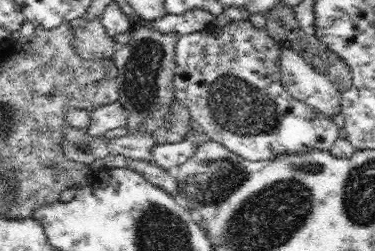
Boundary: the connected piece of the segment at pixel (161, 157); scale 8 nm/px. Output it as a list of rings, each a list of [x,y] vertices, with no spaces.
[[[191,128],[186,137],[178,143],[155,144],[151,151],[151,161],[162,168],[170,170],[181,166],[194,155],[202,140],[193,133]]]

